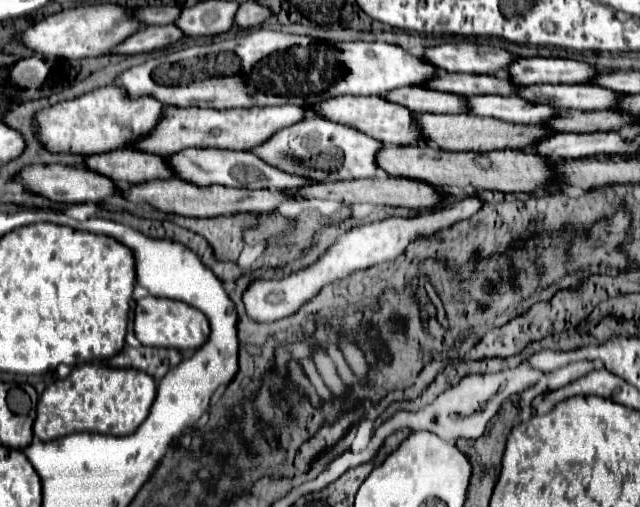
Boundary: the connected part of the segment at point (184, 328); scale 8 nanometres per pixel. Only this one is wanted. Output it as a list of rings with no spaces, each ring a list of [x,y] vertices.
[[[146,296],[144,300],[138,300],[138,304],[136,304],[134,332],[136,332],[136,338],[146,346],[198,350],[200,346],[204,346],[204,342],[210,336],[210,324],[208,324],[208,318],[200,310],[196,310],[184,302]]]

